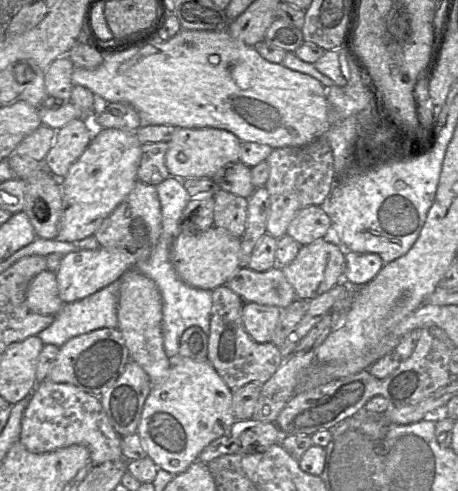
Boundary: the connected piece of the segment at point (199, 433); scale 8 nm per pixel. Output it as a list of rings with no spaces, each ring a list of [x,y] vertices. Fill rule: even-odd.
[[[182,356],[170,359],[172,365],[169,376],[162,383],[152,386],[146,398],[137,433],[154,463],[159,468],[177,475],[197,461],[203,449],[225,435],[237,420],[232,406],[232,390],[208,359],[196,361]]]

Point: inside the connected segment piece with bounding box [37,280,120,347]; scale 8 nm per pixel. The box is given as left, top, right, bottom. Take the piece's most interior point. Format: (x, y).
(99, 310)

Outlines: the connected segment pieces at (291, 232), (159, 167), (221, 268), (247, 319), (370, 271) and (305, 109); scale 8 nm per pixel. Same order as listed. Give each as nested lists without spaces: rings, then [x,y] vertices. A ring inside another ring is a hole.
[[[311,205],[301,209],[288,225],[286,235],[302,245],[330,236],[332,222],[323,207]]]
[[[168,142],[142,143],[141,160],[137,170],[139,181],[158,185],[170,176],[165,164],[168,147]]]
[[[212,226],[204,231],[180,232],[171,248],[171,261],[178,276],[188,285],[214,290],[231,279],[241,266],[241,237]]]
[[[245,302],[242,320],[248,335],[257,343],[271,342],[280,320],[280,307]]]
[[[345,250],[343,280],[354,288],[372,281],[383,268],[383,260],[376,253],[357,253]]]
[[[181,29],[169,40],[160,40],[159,36],[138,40],[129,46],[111,52],[100,52],[103,62],[95,69],[87,70],[74,66],[71,75],[73,86],[80,85],[89,89],[94,95],[98,95],[108,103],[123,102],[131,105],[139,114],[141,126],[147,125],[171,125],[181,128],[205,128],[212,127],[225,129],[236,135],[241,141],[267,144],[273,148],[299,147],[306,145],[315,139],[325,136],[330,127],[330,106],[326,98],[326,87],[314,77],[292,70],[281,63],[272,63],[264,59],[253,47],[233,38],[228,31],[188,30]]]

